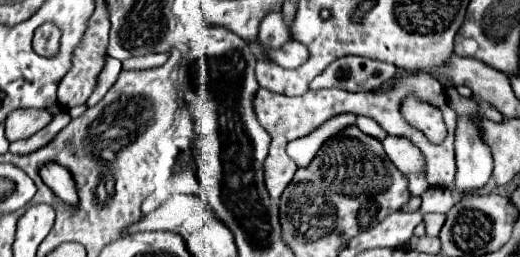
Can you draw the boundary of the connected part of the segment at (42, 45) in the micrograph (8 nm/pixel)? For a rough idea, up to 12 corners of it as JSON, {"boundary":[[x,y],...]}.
{"boundary":[[45,22],[35,31],[34,51],[50,58],[59,51],[61,30]]}

